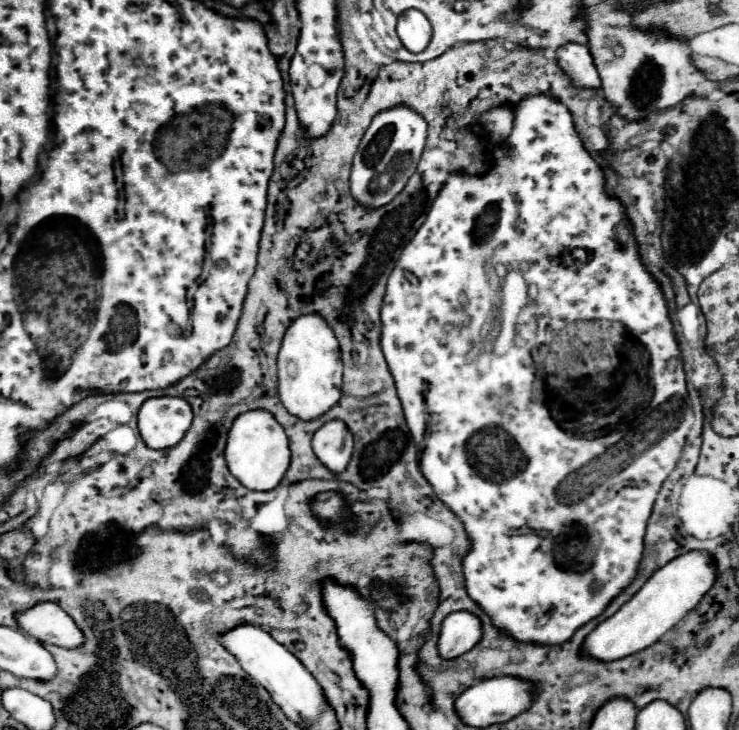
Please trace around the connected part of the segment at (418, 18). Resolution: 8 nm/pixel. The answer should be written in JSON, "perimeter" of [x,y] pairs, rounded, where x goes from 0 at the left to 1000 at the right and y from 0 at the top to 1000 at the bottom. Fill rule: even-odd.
{"perimeter":[[[552,12],[539,23],[539,51],[547,64],[558,73],[571,70],[582,59],[585,34],[579,32],[576,21],[563,12]]]}

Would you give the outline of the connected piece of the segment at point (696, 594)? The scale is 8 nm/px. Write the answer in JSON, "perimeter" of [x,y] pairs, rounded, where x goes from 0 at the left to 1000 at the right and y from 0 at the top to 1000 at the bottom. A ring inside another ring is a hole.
{"perimeter":[[[931,755],[888,782],[871,804],[828,845],[815,851],[788,881],[788,897],[809,905],[834,905],[893,878],[936,837],[969,796],[969,771],[953,755]]]}

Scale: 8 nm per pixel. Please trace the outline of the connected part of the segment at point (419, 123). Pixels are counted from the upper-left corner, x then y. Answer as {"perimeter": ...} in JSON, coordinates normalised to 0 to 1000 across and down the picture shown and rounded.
{"perimeter":[[[549,141],[530,144],[509,155],[498,179],[490,188],[490,196],[476,223],[474,262],[479,273],[495,286],[509,286],[528,278],[560,240],[576,199],[576,185],[579,168],[566,152],[555,149]]]}

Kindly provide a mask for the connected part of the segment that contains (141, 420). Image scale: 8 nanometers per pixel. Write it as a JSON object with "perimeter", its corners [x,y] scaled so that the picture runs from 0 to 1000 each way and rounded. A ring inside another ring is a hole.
{"perimeter":[[[203,544],[187,563],[187,588],[203,615],[227,615],[249,599],[260,571],[260,560],[246,544]]]}

